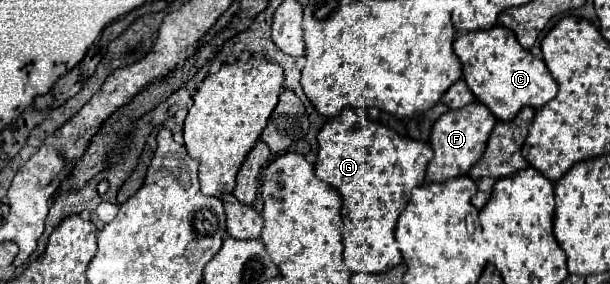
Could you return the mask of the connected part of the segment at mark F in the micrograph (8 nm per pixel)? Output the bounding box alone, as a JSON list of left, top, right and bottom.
[427,102,497,182]

